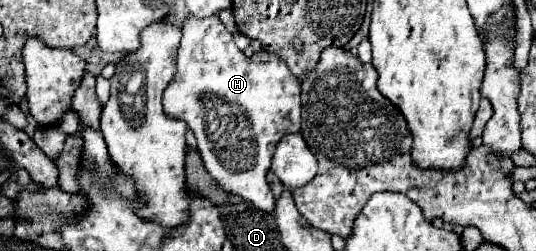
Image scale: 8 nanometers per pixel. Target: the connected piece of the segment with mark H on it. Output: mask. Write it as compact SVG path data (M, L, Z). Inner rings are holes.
M189 17L181 31L183 35L177 55L177 75L163 93L165 113L173 119L185 121L193 131L203 165L223 191L239 195L257 209L271 213L275 209L275 199L267 185L267 171L271 167L271 157L277 143L287 133L299 133L301 129L301 85L281 57L275 57L265 49L257 51L253 57L245 57L219 17Z

